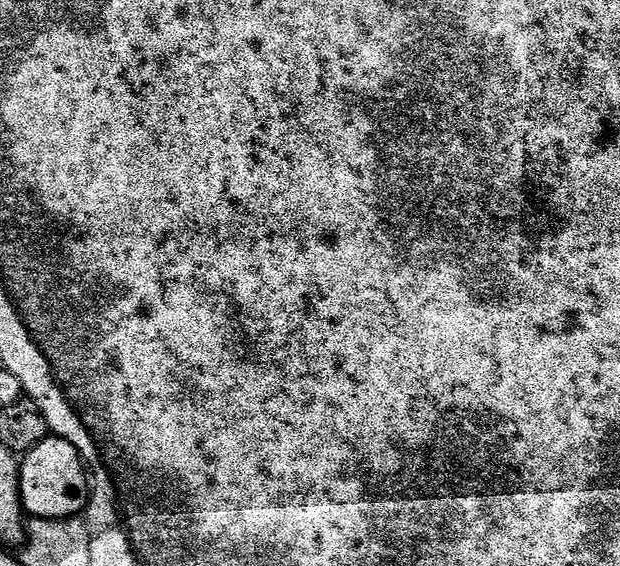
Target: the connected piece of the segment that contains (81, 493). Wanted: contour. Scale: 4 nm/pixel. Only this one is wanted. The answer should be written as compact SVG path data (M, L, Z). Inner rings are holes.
M47 435L30 453L21 458L22 507L34 519L60 521L85 514L90 503L92 481L82 457L63 437Z

